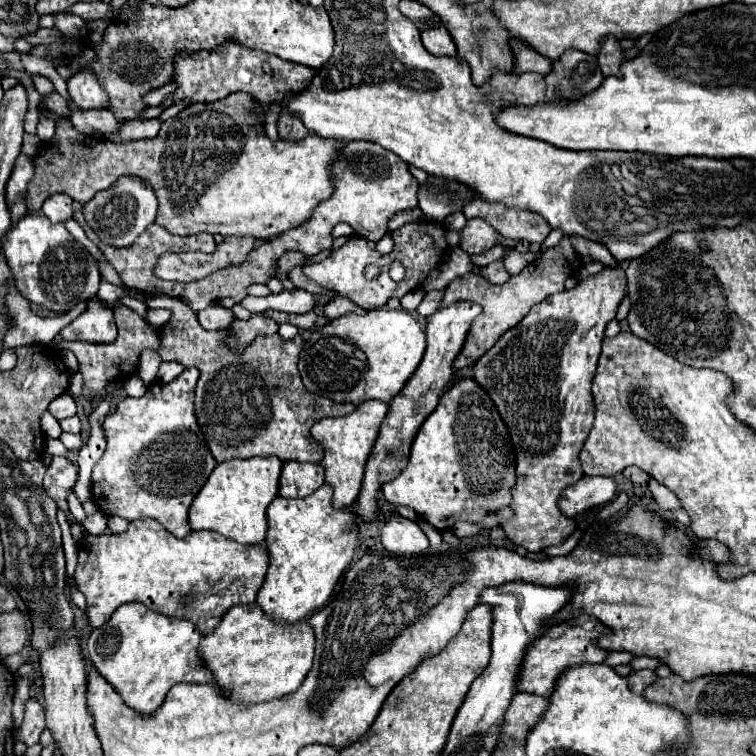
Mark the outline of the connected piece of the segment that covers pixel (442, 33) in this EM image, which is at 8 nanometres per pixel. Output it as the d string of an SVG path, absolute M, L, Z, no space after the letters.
M434 27L434 29L426 29L422 33L422 45L434 53L434 55L446 55L446 57L456 57L456 47L454 41L448 33L446 27Z

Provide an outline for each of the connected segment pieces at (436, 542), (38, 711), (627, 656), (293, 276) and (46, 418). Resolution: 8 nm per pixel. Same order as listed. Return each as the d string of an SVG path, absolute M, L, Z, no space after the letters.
M420 521L420 527L422 527L422 531L426 533L426 537L428 537L428 541L430 541L430 547L436 551L438 547L440 547L440 543L442 543L442 537L440 537L440 533L432 527L432 525L428 525L426 521Z
M30 699L26 703L26 713L24 713L24 721L20 725L18 737L24 739L24 743L30 747L34 743L38 743L40 733L46 729L46 719L44 719L44 709L40 703L36 703L34 699Z
M614 651L612 655L608 655L606 665L610 665L610 667L616 667L616 665L620 665L620 663L626 663L626 665L628 665L634 657L636 657L636 655L632 655L632 653L628 653L628 651Z
M294 267L294 269L288 273L288 279L290 279L298 289L304 289L304 291L310 291L310 293L328 293L328 295L334 295L332 291L326 291L326 289L322 289L320 285L312 283L310 279L306 279L306 277L302 275L302 267Z
M46 411L44 415L42 415L42 431L44 431L44 435L46 437L50 437L50 439L58 439L60 437L60 433L62 433L62 429L60 429L60 423Z

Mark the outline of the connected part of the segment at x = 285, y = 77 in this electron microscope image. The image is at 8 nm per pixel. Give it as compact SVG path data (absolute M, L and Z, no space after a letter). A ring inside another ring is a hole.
M230 39L228 43L222 43L222 47L216 47L212 51L196 51L196 53L178 53L174 57L174 83L176 91L172 93L172 105L180 101L188 103L210 103L220 101L236 91L250 93L260 105L268 107L272 101L282 101L286 91L302 91L310 85L312 77L316 75L316 69L290 63L284 59L276 59L264 51L248 49L240 45L236 39ZM270 63L272 75L264 73L262 65Z

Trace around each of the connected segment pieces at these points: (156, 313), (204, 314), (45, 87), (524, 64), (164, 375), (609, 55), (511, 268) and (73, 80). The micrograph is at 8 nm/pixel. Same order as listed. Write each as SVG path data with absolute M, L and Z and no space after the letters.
M150 309L148 311L148 321L152 325L156 325L156 327L164 325L168 319L170 319L170 311L168 309Z
M209 306L197 313L197 319L206 330L221 330L228 328L235 317L229 309Z
M34 75L32 77L34 86L41 95L48 95L55 91L53 83L44 76Z
M514 37L510 39L512 43L512 51L514 51L514 61L516 61L516 73L528 73L528 71L534 71L538 75L546 75L552 67L552 63L538 55L536 51L532 51L528 45L524 45L522 41L516 41Z
M162 363L160 371L158 371L158 379L168 383L168 381L174 381L182 371L184 371L184 367L180 363Z
M604 37L600 43L600 53L598 53L598 61L600 61L600 69L604 77L616 75L620 77L620 63L624 61L624 53L618 45L618 41L614 37Z
M512 249L506 257L504 257L504 269L510 273L510 275L518 275L528 263L534 261L534 257L538 257L538 253L518 253L516 249Z
M82 69L68 79L68 93L80 109L108 109L108 93L92 69Z

